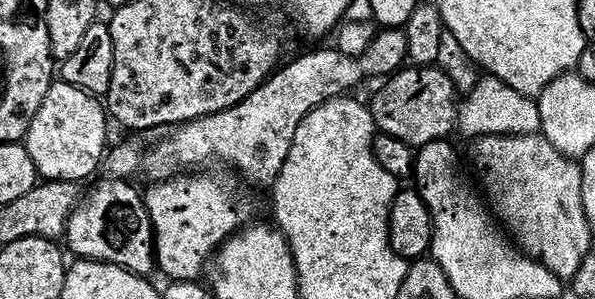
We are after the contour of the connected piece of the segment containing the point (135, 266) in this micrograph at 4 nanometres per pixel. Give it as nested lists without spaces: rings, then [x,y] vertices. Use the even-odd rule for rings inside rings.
[[[124,180],[109,181],[113,183],[105,183],[101,187],[101,201],[97,202],[95,206],[82,202],[80,206],[74,210],[73,214],[69,216],[67,224],[67,240],[69,239],[69,247],[77,255],[76,258],[96,262],[113,264],[116,267],[122,268],[133,275],[147,277],[151,275],[151,271],[156,270],[156,235],[154,233],[153,222],[150,219],[149,211],[146,210],[144,204],[140,203],[141,195],[135,191],[130,182]],[[119,208],[121,211],[117,217],[121,221],[113,221],[109,225],[103,225],[105,221],[105,211]]]

